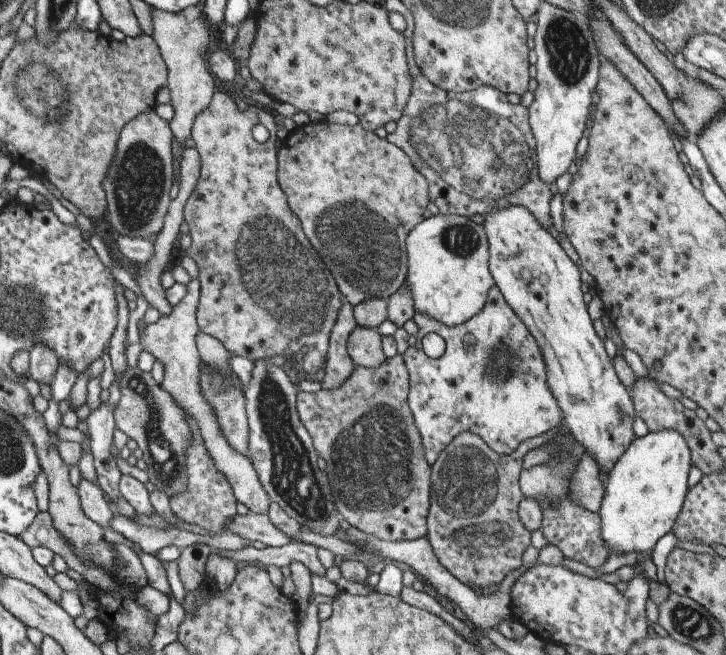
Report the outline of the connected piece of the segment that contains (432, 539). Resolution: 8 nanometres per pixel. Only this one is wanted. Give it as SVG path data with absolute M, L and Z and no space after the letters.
M562 417L558 425L549 431L545 431L538 437L533 437L523 441L517 450L514 450L510 455L500 455L493 452L486 443L484 443L475 433L470 431L463 431L459 433L446 447L442 450L439 458L431 465L431 493L430 493L430 504L429 514L427 517L427 540L433 548L433 552L436 554L436 559L456 578L459 582L466 584L468 587L473 589L481 589L484 591L493 585L500 585L503 580L514 570L520 568L523 565L522 556L524 551L531 546L531 532L528 531L520 521L518 510L519 503L522 501L523 493L519 488L519 475L523 470L523 459L524 456L530 451L545 443L548 443L557 433L559 433L563 427L567 428L566 421Z

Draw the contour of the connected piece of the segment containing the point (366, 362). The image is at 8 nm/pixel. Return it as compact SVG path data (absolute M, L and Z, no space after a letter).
M360 327L351 331L347 352L354 366L375 368L388 358L384 353L384 340L376 329Z

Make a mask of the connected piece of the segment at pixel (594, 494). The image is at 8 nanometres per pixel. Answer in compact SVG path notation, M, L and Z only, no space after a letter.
M586 450L569 479L571 502L594 513L600 510L604 498L604 484L599 480L599 470L598 462Z

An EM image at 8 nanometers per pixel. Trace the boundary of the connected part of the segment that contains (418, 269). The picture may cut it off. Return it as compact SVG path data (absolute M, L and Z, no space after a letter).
M438 214L414 226L405 240L404 256L407 259L405 284L409 289L413 308L417 312L432 318L436 325L456 327L483 310L489 289L494 282L489 272L489 244L482 225L472 222L466 216Z

